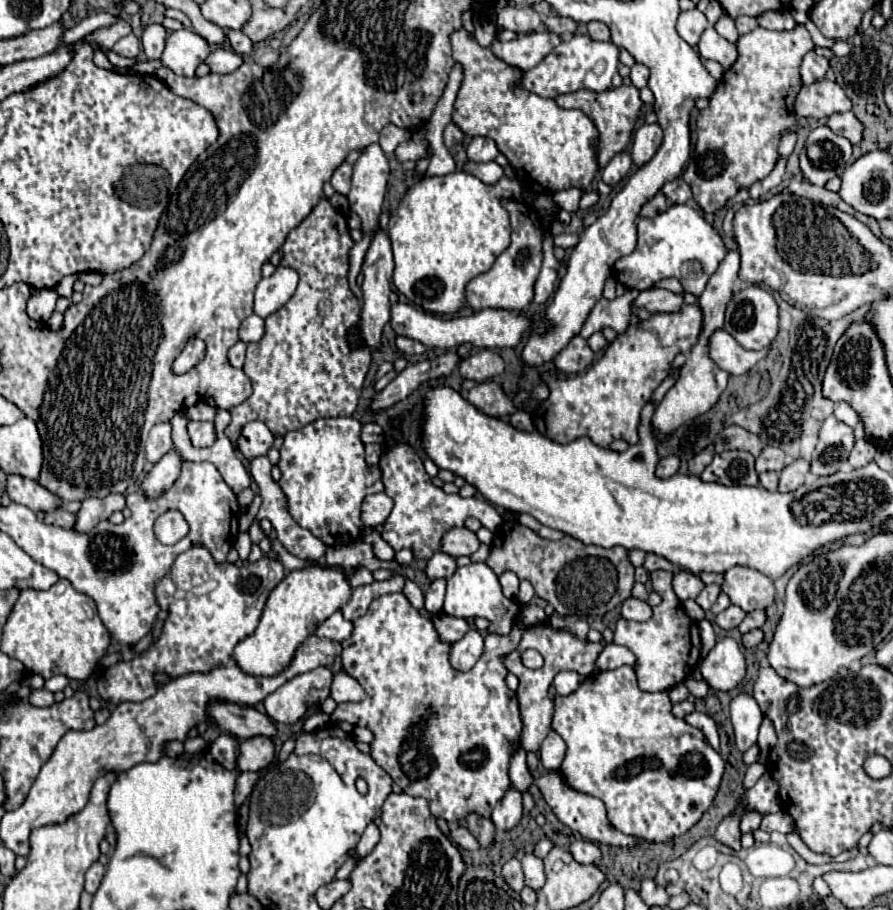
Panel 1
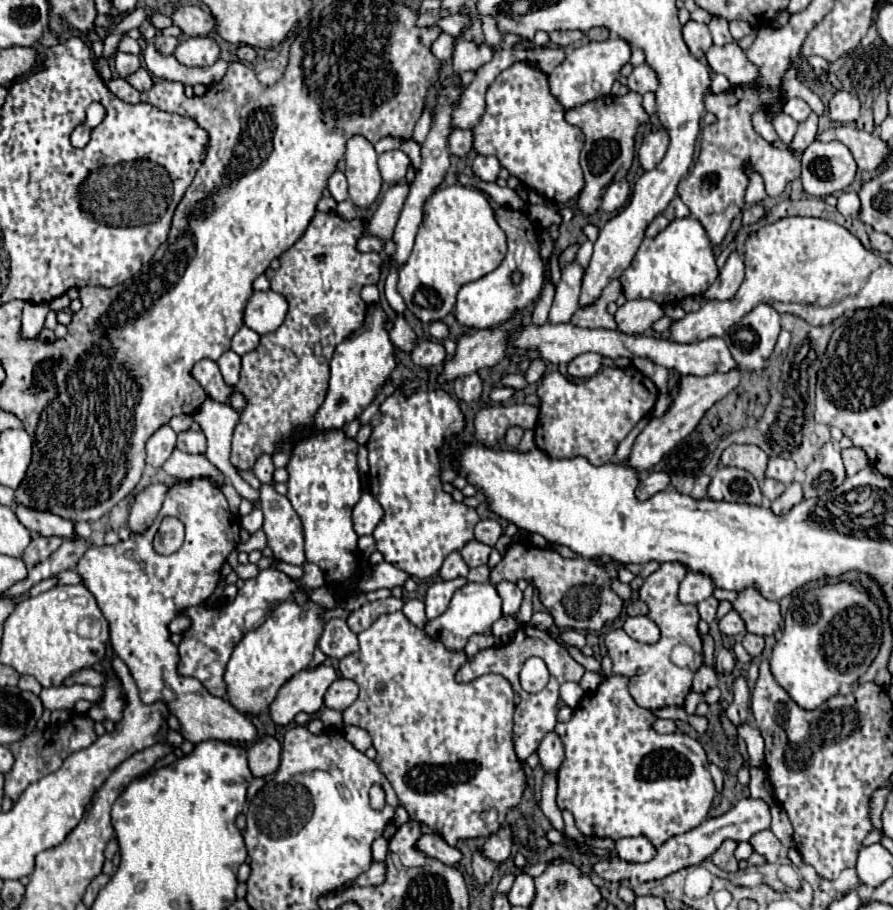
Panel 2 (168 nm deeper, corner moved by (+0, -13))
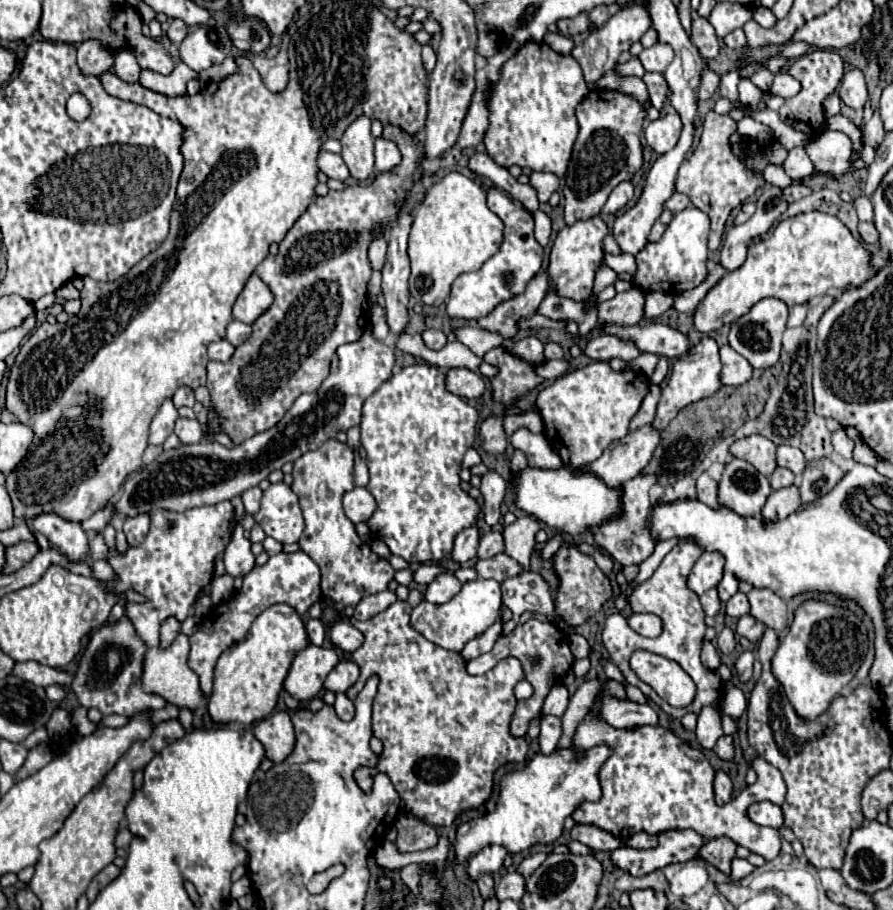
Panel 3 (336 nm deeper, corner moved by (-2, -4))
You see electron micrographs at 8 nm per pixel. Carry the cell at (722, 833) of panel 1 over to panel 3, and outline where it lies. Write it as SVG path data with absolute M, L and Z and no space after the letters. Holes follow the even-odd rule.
M718 837L718 839L710 839L706 841L700 851L698 857L708 861L710 865L714 865L716 869L720 869L722 873L730 873L730 863L736 855L736 843L728 837Z

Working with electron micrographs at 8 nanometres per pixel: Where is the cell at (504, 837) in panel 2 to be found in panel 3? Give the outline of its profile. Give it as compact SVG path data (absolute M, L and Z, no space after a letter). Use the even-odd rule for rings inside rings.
M488 845L468 863L468 879L478 881L484 873L496 873L506 857L506 849L500 845Z

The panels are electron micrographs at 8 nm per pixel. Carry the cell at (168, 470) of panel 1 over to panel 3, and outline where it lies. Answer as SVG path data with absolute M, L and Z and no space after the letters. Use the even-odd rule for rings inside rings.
M138 515L132 519L126 519L124 523L124 535L130 547L138 547L140 543L144 543L144 537L148 533L150 527L150 517L148 515Z

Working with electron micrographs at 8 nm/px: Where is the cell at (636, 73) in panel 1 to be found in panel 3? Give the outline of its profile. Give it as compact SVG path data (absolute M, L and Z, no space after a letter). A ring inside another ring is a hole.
M654 43L652 47L644 49L638 57L640 57L646 71L660 71L662 73L672 63L674 51L666 43Z

